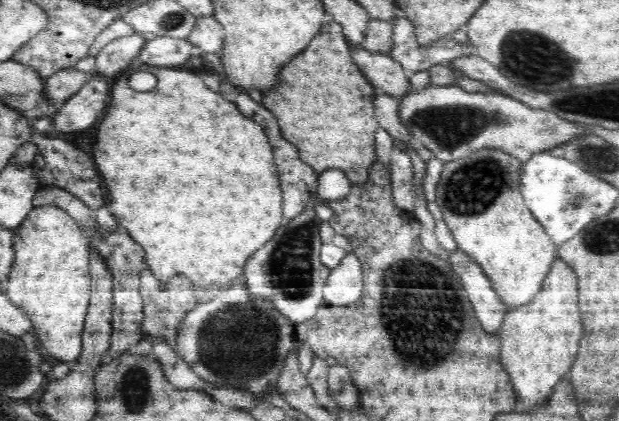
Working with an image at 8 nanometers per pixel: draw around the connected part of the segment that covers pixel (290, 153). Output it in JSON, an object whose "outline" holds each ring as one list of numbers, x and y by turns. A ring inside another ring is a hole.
{"outline":[[239,94,237,96,237,106,241,106,241,110,245,110,245,114,253,114,253,118,257,118,257,123,261,122,260,125,267,135,269,144,272,146,272,153,274,154,274,161,279,174,283,216,284,218,294,218,301,210,305,210,305,206,311,204,311,196,314,196,315,190,318,187,317,173,313,171,311,166,302,162,295,146,291,146,290,142,281,138,277,120,275,120,275,116,267,108,263,108,255,100,251,100,249,94]]}

